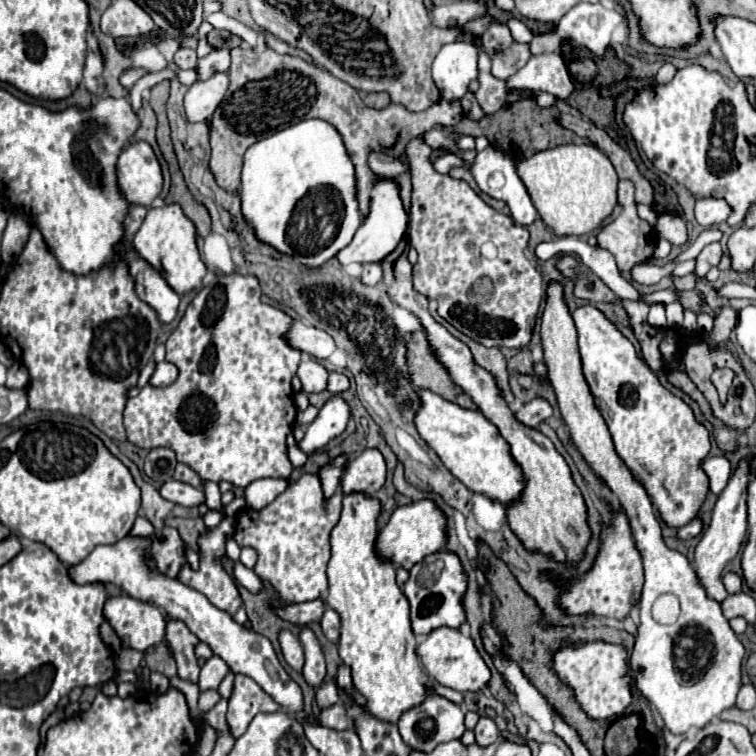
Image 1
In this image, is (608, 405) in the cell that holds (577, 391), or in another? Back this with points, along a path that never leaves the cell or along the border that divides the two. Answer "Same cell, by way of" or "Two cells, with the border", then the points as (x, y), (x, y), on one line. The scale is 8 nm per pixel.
Two cells, with the border (578, 337), (583, 375), (593, 394), (595, 405), (606, 421), (617, 455), (621, 459)

